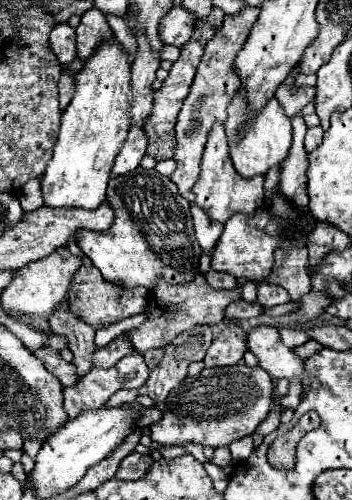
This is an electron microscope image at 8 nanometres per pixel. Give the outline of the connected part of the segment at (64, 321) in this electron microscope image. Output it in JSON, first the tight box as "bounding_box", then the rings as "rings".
{"bounding_box":[50,301,96,375],"rings":[[[66,301],[62,307],[58,307],[56,315],[50,317],[50,329],[68,339],[70,351],[74,353],[74,365],[78,367],[80,375],[86,375],[86,371],[92,367],[92,353],[96,351],[96,345],[94,345],[96,329],[88,327],[86,323],[82,325],[70,313]]]}

